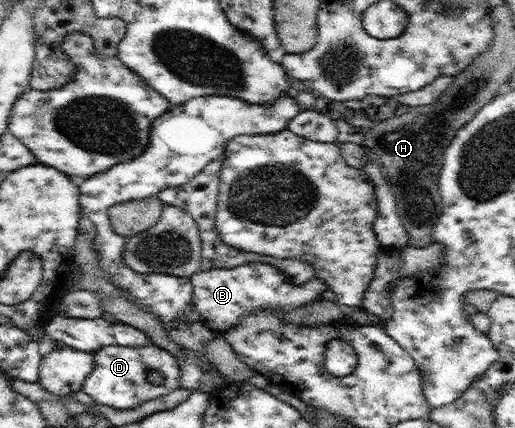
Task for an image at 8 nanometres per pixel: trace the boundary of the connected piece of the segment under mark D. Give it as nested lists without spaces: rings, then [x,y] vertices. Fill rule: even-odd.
[[[150,342],[148,345],[142,347],[104,346],[102,349],[94,353],[94,370],[85,378],[82,385],[82,391],[92,398],[93,402],[97,404],[106,405],[112,408],[126,410],[129,408],[140,407],[143,403],[154,400],[160,396],[165,396],[180,387],[180,366],[176,357],[174,357],[167,350],[162,349],[156,344]],[[152,370],[158,370],[165,378],[165,382],[155,384],[147,379],[147,374]]]

